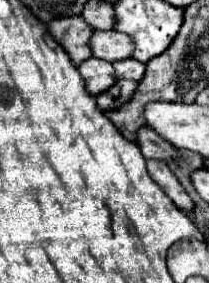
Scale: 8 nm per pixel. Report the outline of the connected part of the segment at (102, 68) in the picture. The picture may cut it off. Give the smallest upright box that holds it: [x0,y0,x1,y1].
[78,58,116,94]

